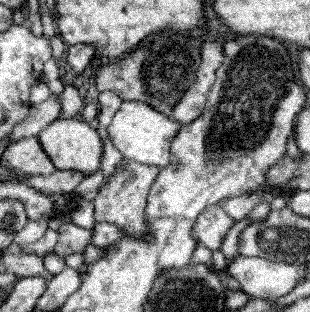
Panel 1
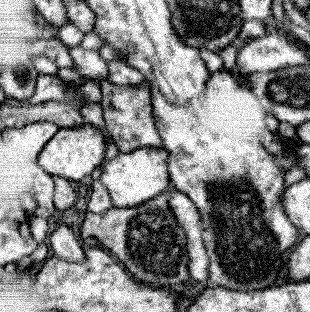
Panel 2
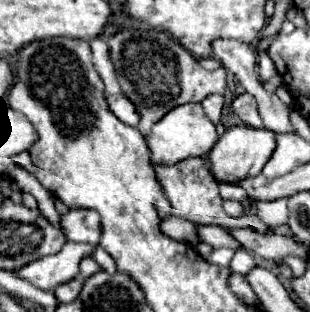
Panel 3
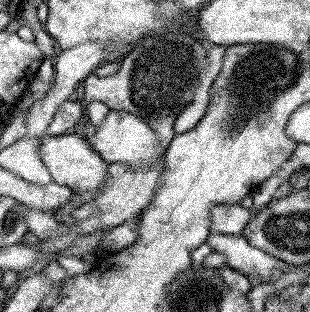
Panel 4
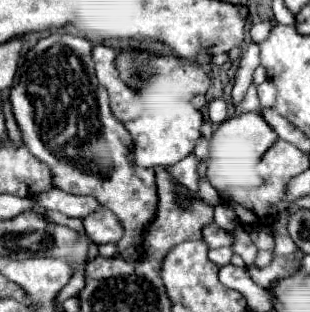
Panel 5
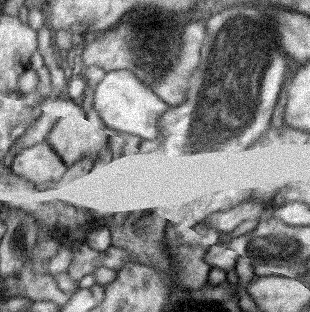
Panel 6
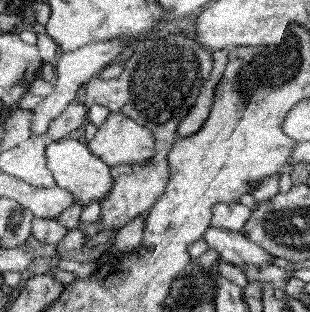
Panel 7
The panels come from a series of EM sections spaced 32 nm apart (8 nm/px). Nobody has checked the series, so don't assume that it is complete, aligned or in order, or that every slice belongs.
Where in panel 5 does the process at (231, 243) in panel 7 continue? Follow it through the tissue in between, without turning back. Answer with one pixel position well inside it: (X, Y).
(42, 279)

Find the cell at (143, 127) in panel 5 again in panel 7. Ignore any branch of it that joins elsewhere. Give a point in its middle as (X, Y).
(122, 141)

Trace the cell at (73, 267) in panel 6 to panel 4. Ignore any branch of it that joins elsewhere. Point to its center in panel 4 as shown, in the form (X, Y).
(84, 244)

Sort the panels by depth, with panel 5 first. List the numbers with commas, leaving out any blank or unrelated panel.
5, 6, 1, 2, 3, 4, 7

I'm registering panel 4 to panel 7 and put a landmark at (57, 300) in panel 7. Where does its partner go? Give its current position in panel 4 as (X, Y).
(55, 296)

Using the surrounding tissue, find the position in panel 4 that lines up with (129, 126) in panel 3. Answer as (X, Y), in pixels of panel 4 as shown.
(182, 132)

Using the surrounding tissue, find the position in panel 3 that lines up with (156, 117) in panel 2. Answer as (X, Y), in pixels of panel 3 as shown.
(167, 197)

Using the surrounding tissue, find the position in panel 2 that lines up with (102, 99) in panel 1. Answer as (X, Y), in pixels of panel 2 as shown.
(94, 205)

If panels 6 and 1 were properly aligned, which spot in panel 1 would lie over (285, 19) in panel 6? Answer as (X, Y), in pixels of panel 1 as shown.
(302, 55)

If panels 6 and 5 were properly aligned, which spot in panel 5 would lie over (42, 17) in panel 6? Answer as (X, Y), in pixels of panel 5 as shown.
(254, 29)

